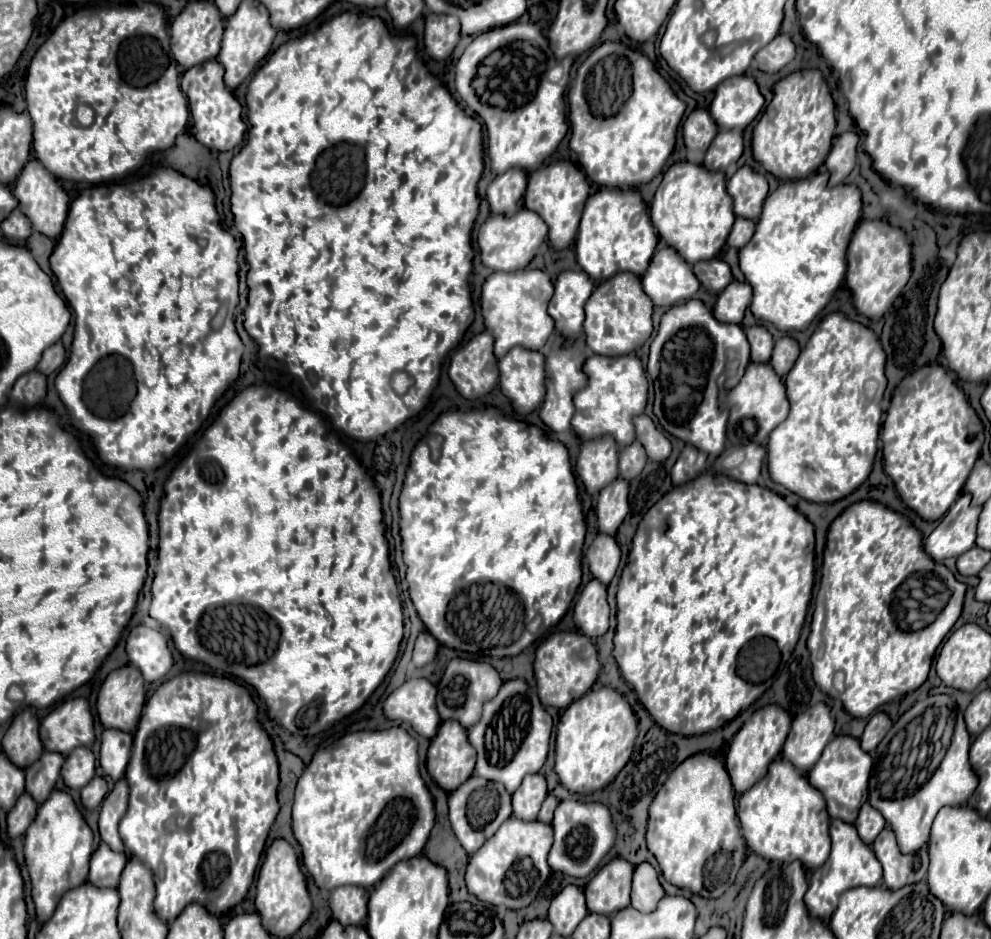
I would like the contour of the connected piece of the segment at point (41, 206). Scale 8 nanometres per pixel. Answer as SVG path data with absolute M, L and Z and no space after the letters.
M30 160L28 166L24 166L24 170L20 172L20 178L16 178L16 184L14 184L14 196L18 200L18 208L24 210L34 230L42 232L48 238L60 236L68 214L70 198L64 192L64 188L58 184L58 180L52 174L48 174L48 170L44 170L44 166L38 160Z

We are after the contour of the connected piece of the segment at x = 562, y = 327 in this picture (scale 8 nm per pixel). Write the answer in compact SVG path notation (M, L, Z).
M582 270L560 272L554 284L554 296L548 304L548 314L556 322L556 332L574 340L582 334L584 304L594 290L592 278Z

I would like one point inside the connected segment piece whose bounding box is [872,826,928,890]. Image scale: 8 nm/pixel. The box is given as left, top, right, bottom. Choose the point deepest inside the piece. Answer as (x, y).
(900, 869)

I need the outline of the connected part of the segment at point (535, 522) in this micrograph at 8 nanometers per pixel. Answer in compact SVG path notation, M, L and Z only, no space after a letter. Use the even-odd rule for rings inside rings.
M486 406L480 410L450 410L442 412L434 424L428 428L428 438L418 444L410 456L410 466L406 470L404 486L400 492L400 536L402 536L402 550L404 550L404 562L408 566L406 582L410 600L428 628L428 632L448 648L464 650L478 656L514 656L522 648L530 646L536 638L544 636L568 610L580 580L582 580L582 544L584 544L586 524L582 506L578 502L578 486L572 474L568 450L548 438L542 428L534 424L526 424L522 420L508 418L494 406Z

